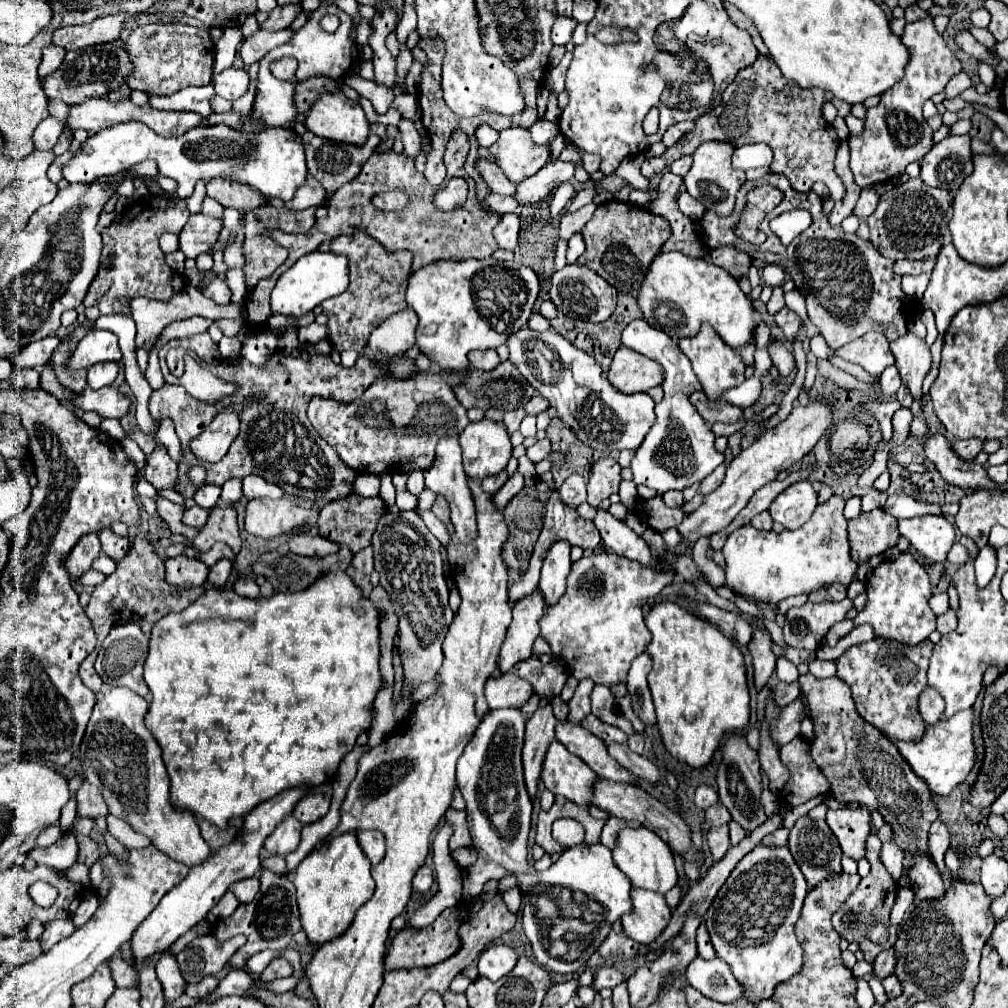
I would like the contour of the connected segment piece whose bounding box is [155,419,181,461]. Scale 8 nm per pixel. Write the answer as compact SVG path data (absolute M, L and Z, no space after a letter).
M164 419L159 422L159 431L157 431L155 439L167 447L171 459L177 461L181 457L181 445L179 445L179 439L175 435L174 424L170 419Z

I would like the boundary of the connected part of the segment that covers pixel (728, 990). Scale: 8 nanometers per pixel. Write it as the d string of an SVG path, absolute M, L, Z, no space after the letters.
M695 957L687 967L687 981L693 989L703 993L705 997L711 997L713 1001L731 1003L743 995L743 987L735 983L729 965L719 957L713 957L709 961Z

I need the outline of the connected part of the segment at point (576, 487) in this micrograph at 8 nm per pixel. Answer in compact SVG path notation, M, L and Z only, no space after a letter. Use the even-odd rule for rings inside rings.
M571 475L563 481L559 493L569 507L577 509L577 505L587 499L587 481L581 475Z

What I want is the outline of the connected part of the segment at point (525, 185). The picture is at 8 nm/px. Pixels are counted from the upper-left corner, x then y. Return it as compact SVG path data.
M551 159L531 179L523 179L517 185L515 199L519 199L521 205L525 205L525 203L539 203L555 187L559 187L565 181L569 181L573 177L573 173L575 173L575 165L573 163L567 163L567 161L561 161L561 159L555 159L555 161Z

